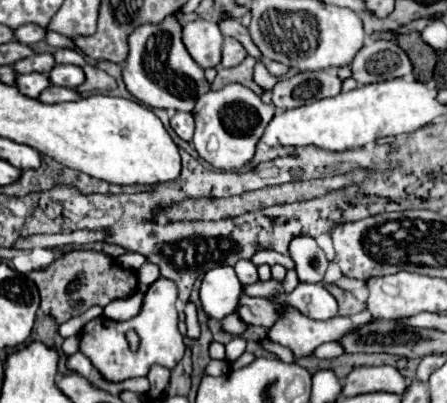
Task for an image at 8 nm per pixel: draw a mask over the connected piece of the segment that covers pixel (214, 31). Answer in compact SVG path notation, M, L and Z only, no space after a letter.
M195 20L183 26L183 44L201 68L215 68L221 64L221 42L223 36L215 22Z

